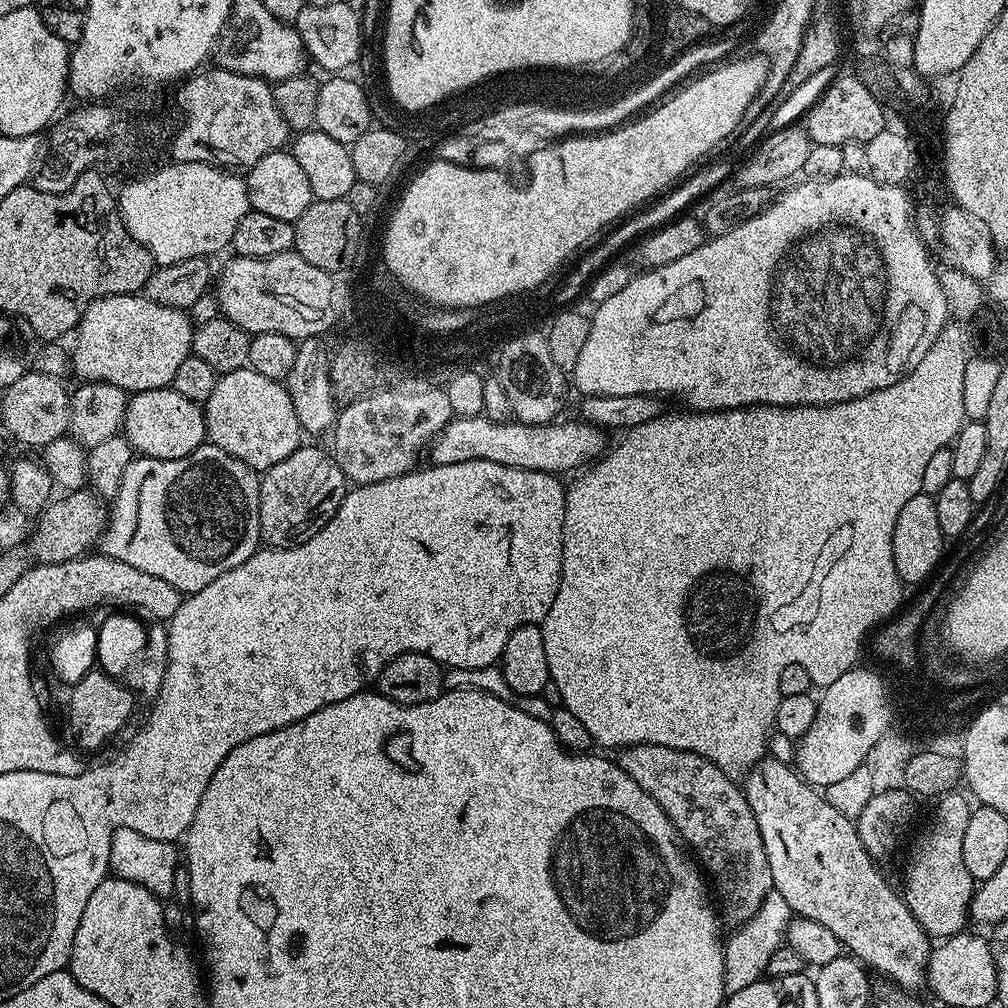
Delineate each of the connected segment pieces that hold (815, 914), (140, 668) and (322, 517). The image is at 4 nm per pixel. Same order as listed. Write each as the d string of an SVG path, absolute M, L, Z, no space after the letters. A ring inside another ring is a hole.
M771 758L760 760L748 769L742 780L742 791L748 799L754 822L758 822L758 830L766 846L766 862L770 866L772 887L775 892L782 894L782 898L786 898L786 906L790 906L793 914L826 926L826 930L830 930L830 934L834 934L834 938L838 938L841 945L873 973L881 972L888 976L884 978L905 990L923 989L933 941L928 932L922 930L918 918L910 914L903 895L897 889L895 892L876 869L877 861L862 846L853 817L830 806L823 791L806 783L795 767Z
M116 610L97 625L96 659L99 669L132 692L136 698L160 695L162 678L168 665L168 634L158 634L158 656L148 656L142 651L141 619L131 613Z
M301 446L290 454L290 458L282 458L274 466L266 469L260 476L260 501L258 502L258 518L260 519L260 539L270 548L293 548L318 534L330 518L342 506L346 494L350 491L350 481L344 476L344 471L338 466L331 451L320 448Z

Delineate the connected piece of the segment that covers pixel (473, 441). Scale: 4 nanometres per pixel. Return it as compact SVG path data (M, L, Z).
M483 414L458 416L449 422L432 441L431 463L437 465L485 460L498 462L498 466L514 466L522 470L553 474L565 474L564 472L570 471L571 468L583 469L591 465L605 451L606 432L599 424L590 424L580 418L575 419L561 419L559 422L550 424L521 424L515 421L503 424L492 422Z

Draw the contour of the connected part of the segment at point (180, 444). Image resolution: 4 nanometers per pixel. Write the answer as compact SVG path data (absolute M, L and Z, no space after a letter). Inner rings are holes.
M171 386L158 390L146 390L135 393L129 399L128 410L124 415L122 434L128 439L128 443L141 456L153 456L159 460L173 460L174 458L186 458L198 446L206 440L206 422L204 421L204 409L195 404L190 398L182 398Z

